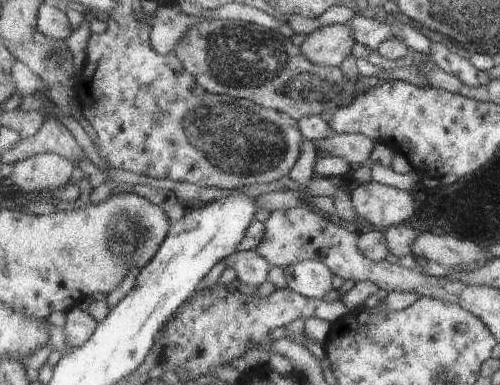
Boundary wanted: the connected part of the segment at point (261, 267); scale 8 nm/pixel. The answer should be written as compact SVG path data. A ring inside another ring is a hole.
M239 250L225 260L232 269L236 270L238 280L243 283L260 287L269 282L273 266L264 256L252 250Z

